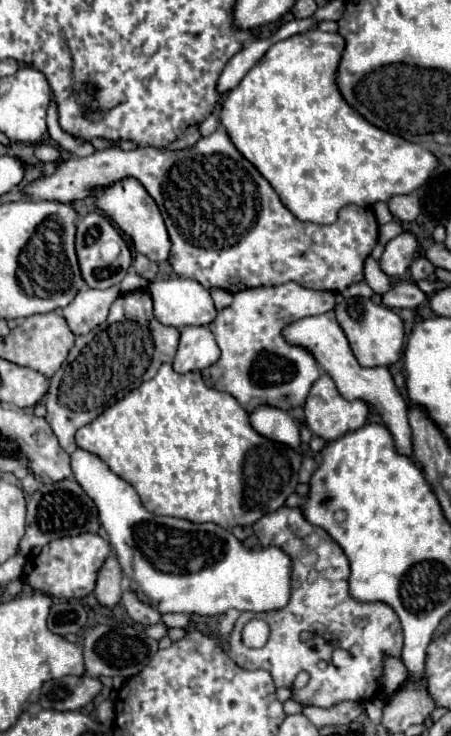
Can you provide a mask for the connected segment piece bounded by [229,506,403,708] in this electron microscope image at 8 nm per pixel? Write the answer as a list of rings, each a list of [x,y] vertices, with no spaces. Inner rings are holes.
[[[281,506],[275,512],[265,514],[253,524],[253,532],[261,546],[279,546],[291,558],[291,598],[283,610],[271,612],[243,612],[229,636],[229,656],[245,670],[267,670],[273,676],[277,688],[293,690],[293,682],[299,672],[309,674],[309,682],[301,690],[293,690],[291,696],[301,706],[331,708],[339,702],[367,702],[383,688],[383,654],[401,656],[403,630],[399,616],[385,602],[359,602],[349,596],[347,590],[347,558],[343,550],[331,540],[331,536],[309,524],[299,508]],[[251,618],[261,618],[269,624],[271,634],[263,648],[247,648],[241,642],[241,630]],[[335,630],[333,642],[327,642],[323,634]],[[303,632],[311,632],[309,640],[301,640]],[[333,648],[347,650],[357,658],[355,668],[339,670],[331,662]]]

